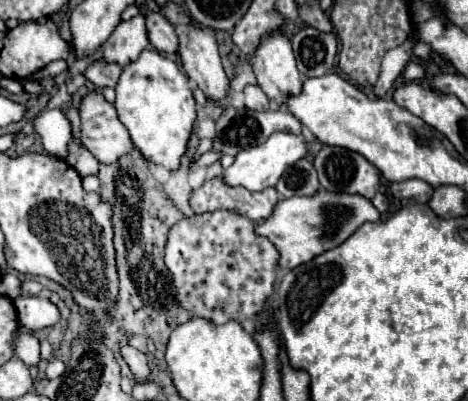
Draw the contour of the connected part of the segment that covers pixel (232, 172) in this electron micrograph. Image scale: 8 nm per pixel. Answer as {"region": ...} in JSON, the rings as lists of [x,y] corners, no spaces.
{"region":[[[274,132],[264,144],[252,146],[250,150],[244,150],[236,156],[234,164],[226,168],[224,180],[230,186],[244,186],[248,190],[264,190],[270,186],[276,186],[278,178],[284,174],[288,166],[298,162],[308,154],[308,140],[304,134],[290,134],[290,132]]]}

